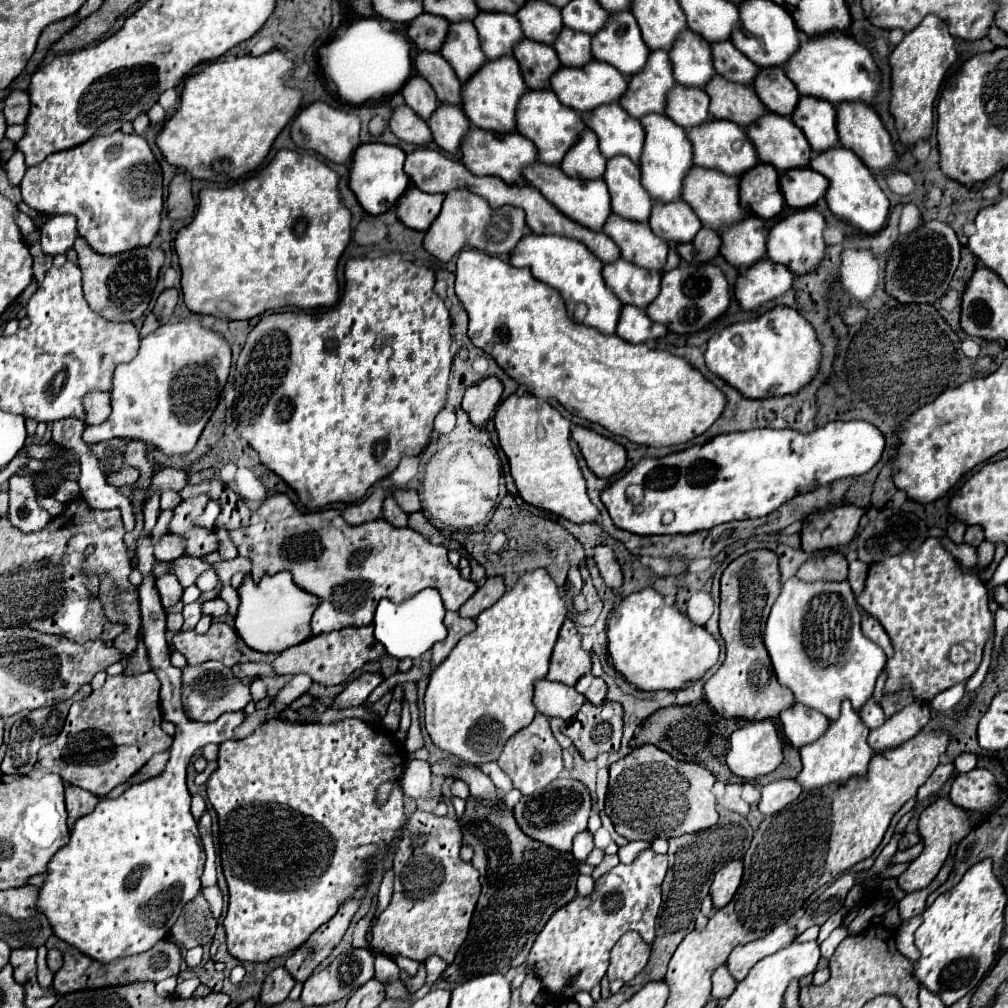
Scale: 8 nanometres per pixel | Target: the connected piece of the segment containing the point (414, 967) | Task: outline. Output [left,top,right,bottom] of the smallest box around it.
[393,956,419,976]

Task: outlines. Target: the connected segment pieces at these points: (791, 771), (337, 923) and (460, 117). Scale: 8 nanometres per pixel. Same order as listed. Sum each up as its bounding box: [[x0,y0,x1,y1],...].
[[769,740,801,782],[285,888,365,982],[427,104,471,154]]

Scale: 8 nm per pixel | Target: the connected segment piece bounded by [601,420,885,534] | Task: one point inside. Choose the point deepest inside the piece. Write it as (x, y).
(758, 470)

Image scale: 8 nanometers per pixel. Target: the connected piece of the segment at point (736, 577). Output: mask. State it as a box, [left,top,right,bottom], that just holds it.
[705,550,795,720]

